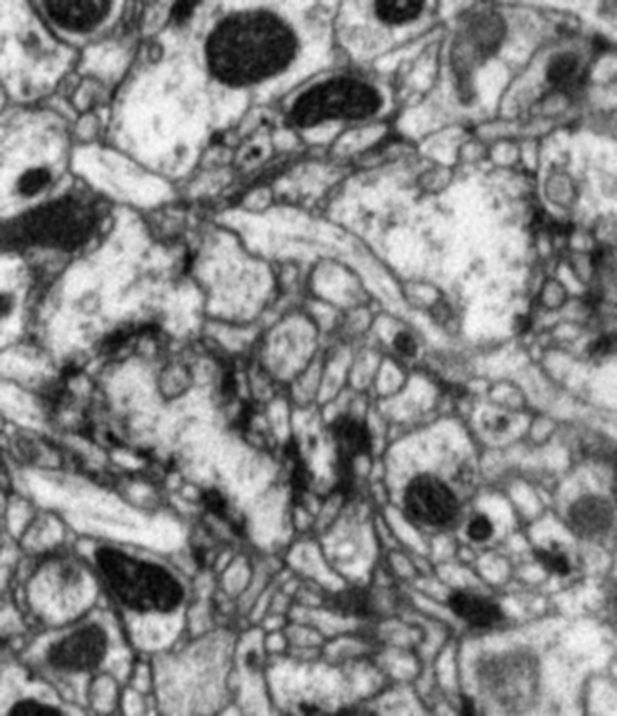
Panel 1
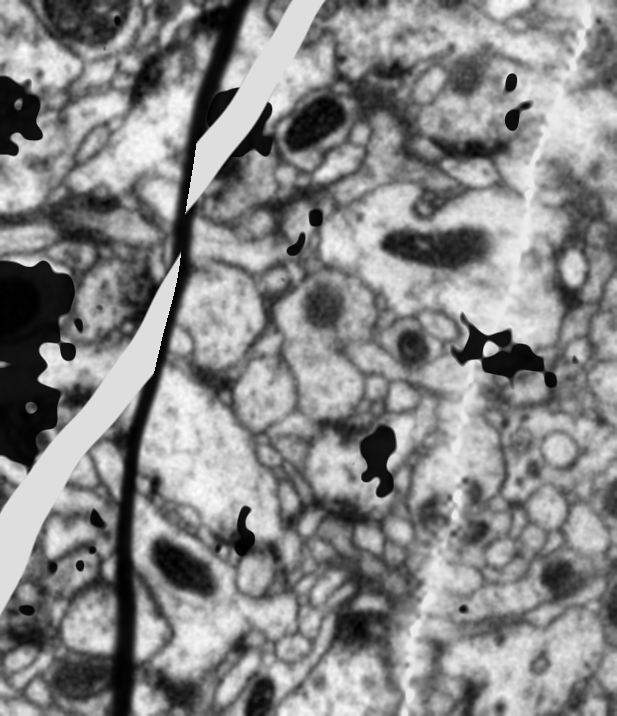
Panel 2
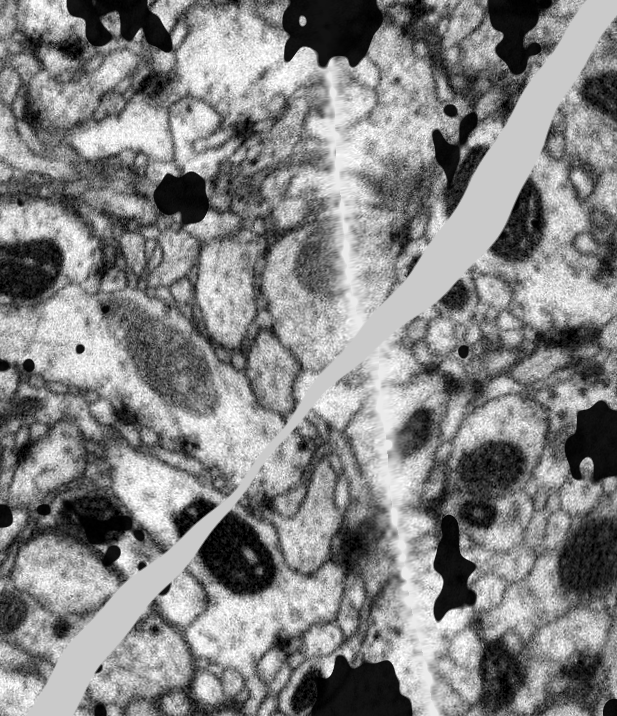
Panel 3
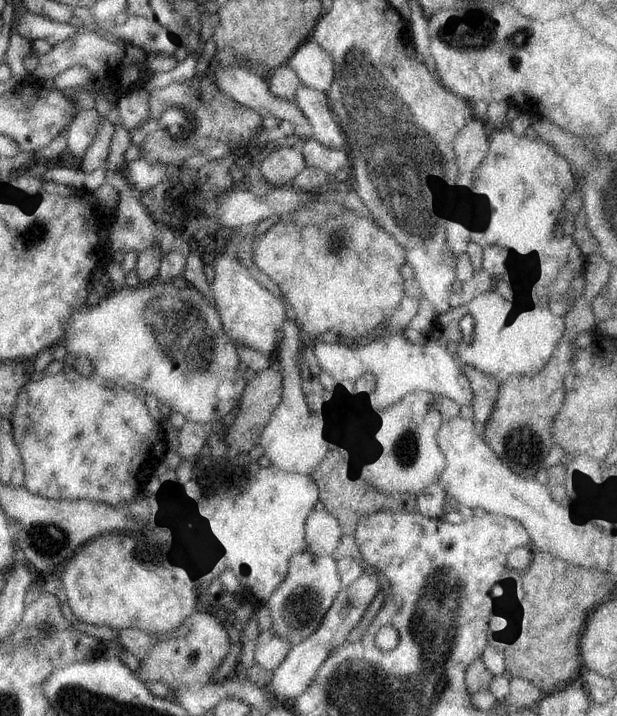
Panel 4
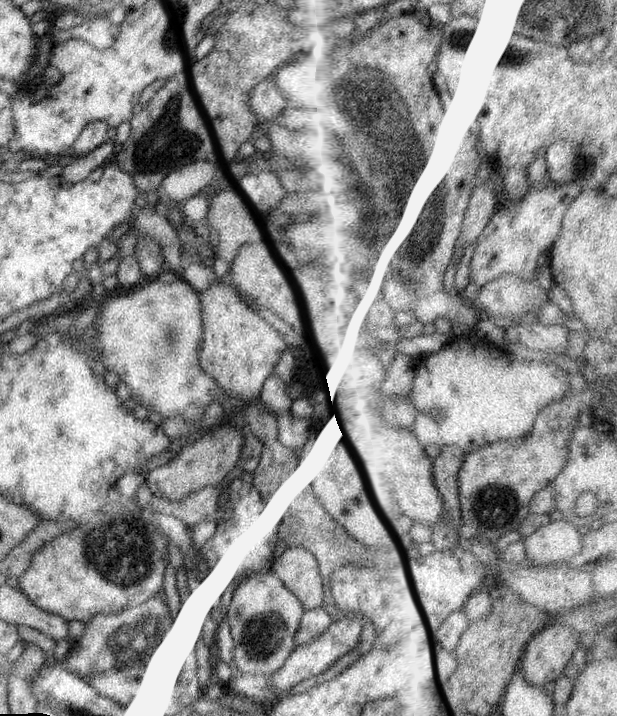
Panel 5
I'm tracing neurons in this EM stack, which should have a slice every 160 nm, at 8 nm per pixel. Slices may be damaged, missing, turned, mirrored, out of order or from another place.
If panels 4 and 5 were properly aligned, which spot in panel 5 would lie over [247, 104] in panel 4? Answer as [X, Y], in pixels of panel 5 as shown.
[222, 121]

